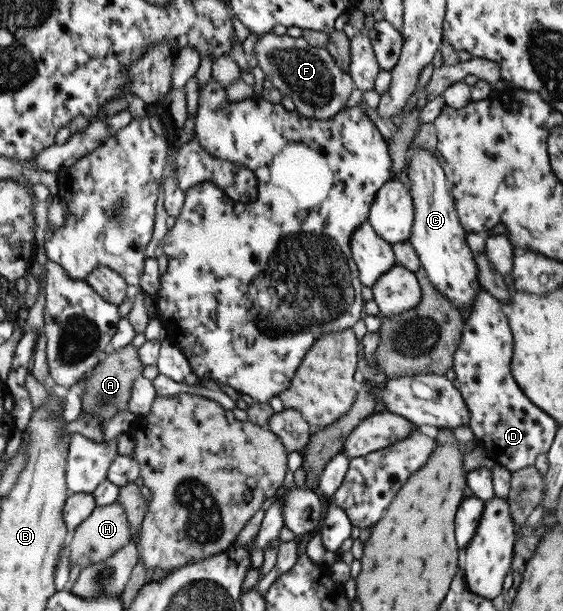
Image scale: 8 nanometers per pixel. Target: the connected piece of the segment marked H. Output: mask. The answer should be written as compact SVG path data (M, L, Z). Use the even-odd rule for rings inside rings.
M117 502L109 505L97 505L90 516L69 537L70 566L79 564L80 568L85 569L94 563L100 563L130 543L131 539L132 529L130 529L124 507Z

